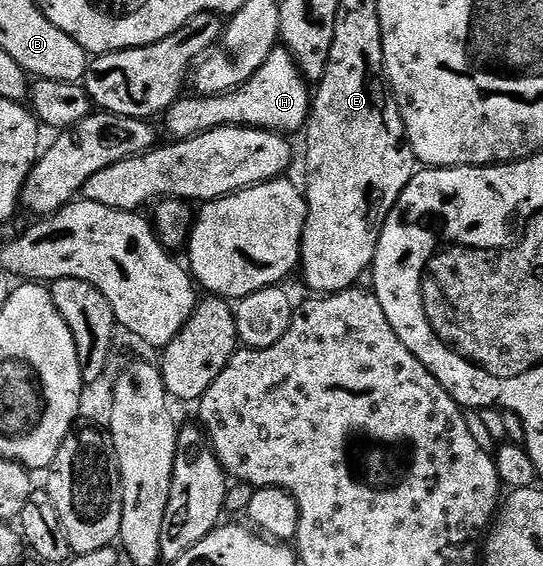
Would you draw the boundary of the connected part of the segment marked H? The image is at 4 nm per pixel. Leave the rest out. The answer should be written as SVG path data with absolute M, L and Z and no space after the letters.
M284 48L273 50L271 56L267 56L263 68L259 68L259 72L255 72L255 76L251 76L251 80L247 80L237 89L228 90L226 94L192 97L178 98L177 102L171 104L171 108L165 111L163 121L165 121L165 130L170 134L168 136L170 139L194 138L203 132L211 132L215 128L223 128L224 126L254 126L260 130L274 130L277 134L293 136L296 130L297 133L304 131L311 109L310 83L305 81L305 77L301 75L301 69L297 67L288 50Z

